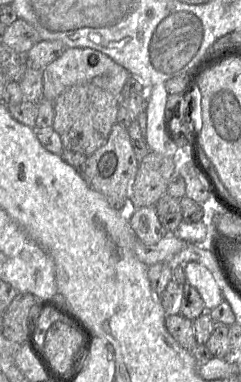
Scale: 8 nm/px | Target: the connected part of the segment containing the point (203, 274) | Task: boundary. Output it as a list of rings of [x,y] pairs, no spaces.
[[[190,261],[185,267],[187,282],[200,293],[206,311],[217,307],[224,300],[222,290],[212,272],[204,265]]]

